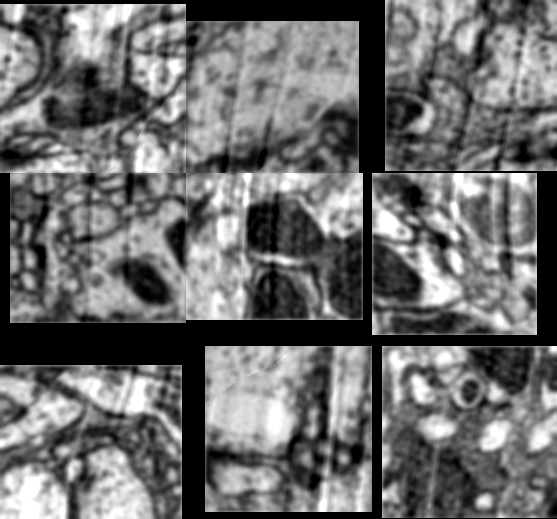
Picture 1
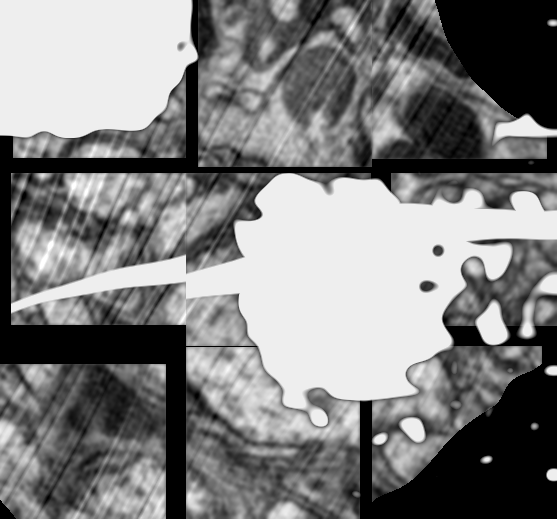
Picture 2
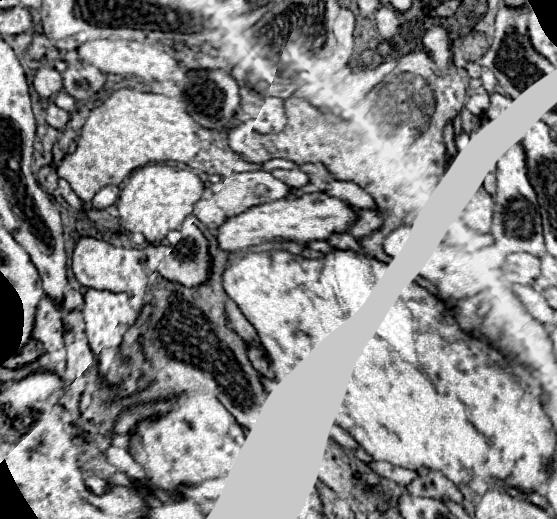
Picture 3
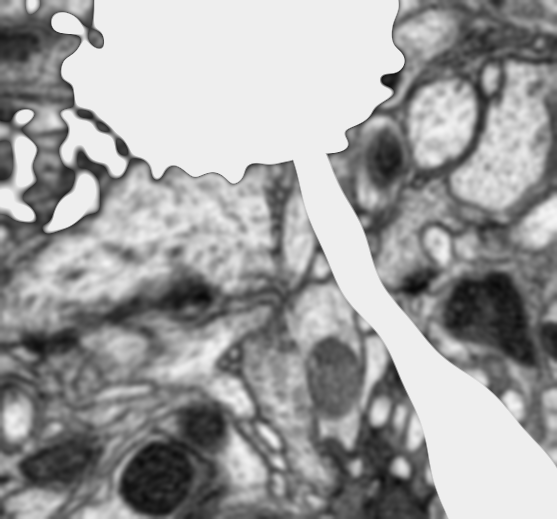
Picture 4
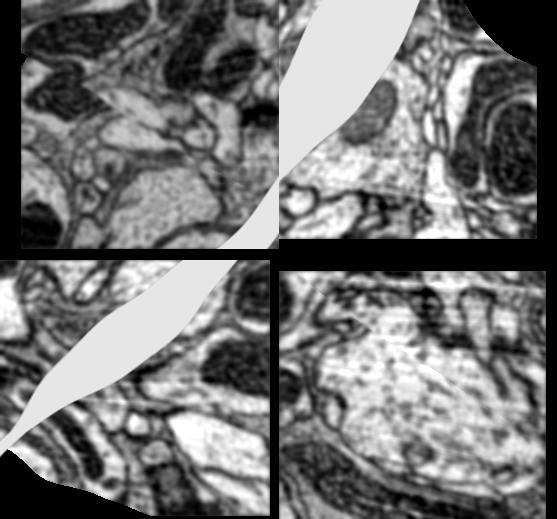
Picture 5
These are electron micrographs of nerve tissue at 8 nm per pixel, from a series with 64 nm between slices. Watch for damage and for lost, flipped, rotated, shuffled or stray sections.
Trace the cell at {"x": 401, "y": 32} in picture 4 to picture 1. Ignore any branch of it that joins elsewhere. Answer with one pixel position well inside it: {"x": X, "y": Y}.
{"x": 50, "y": 413}

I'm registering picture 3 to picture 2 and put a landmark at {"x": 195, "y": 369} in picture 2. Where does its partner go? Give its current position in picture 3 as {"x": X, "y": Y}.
{"x": 271, "y": 332}

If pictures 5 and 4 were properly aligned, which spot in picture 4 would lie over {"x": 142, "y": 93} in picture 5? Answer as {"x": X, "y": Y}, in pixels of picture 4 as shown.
{"x": 526, "y": 253}

